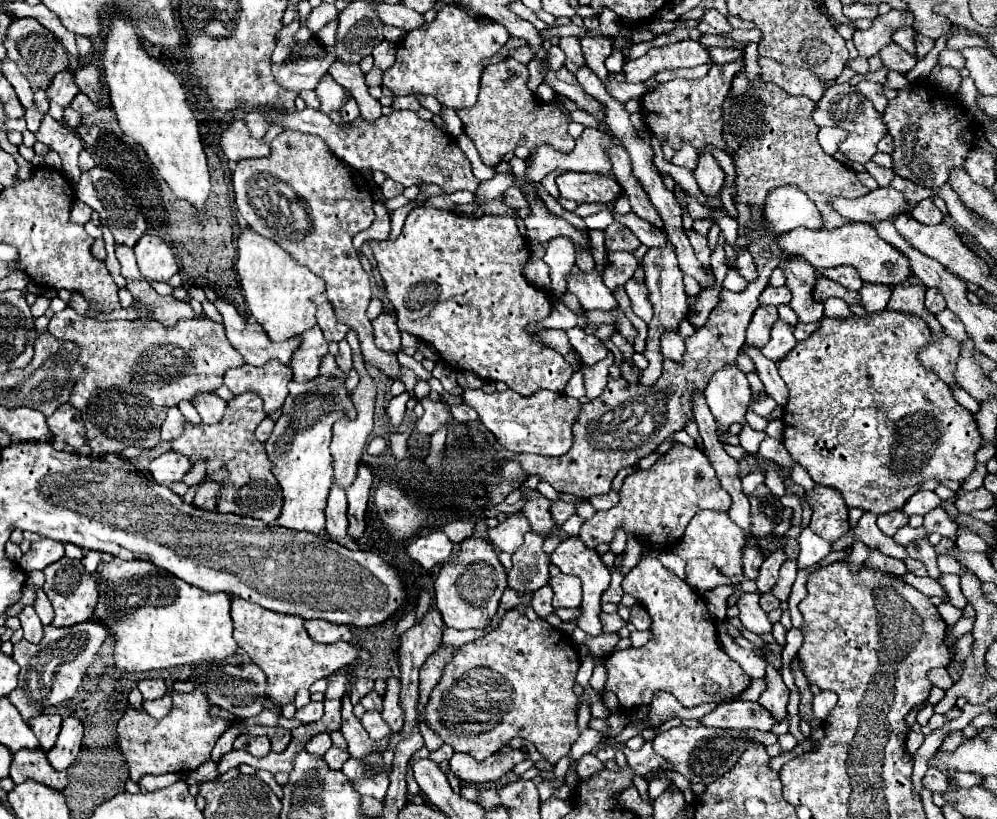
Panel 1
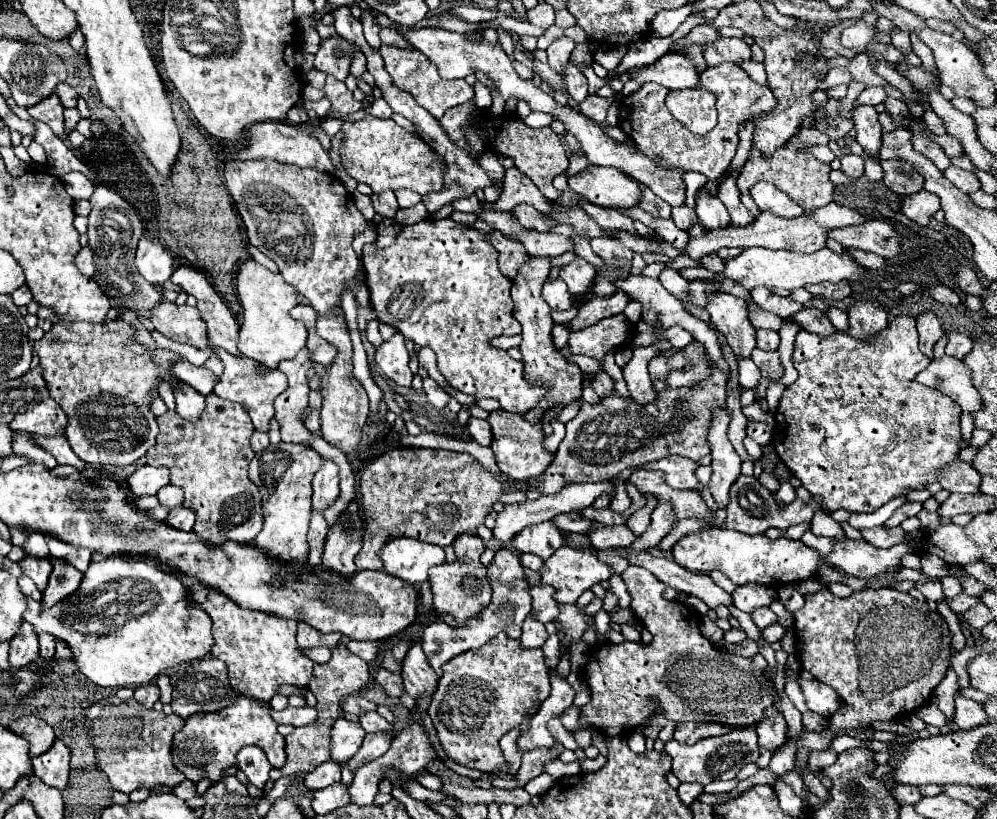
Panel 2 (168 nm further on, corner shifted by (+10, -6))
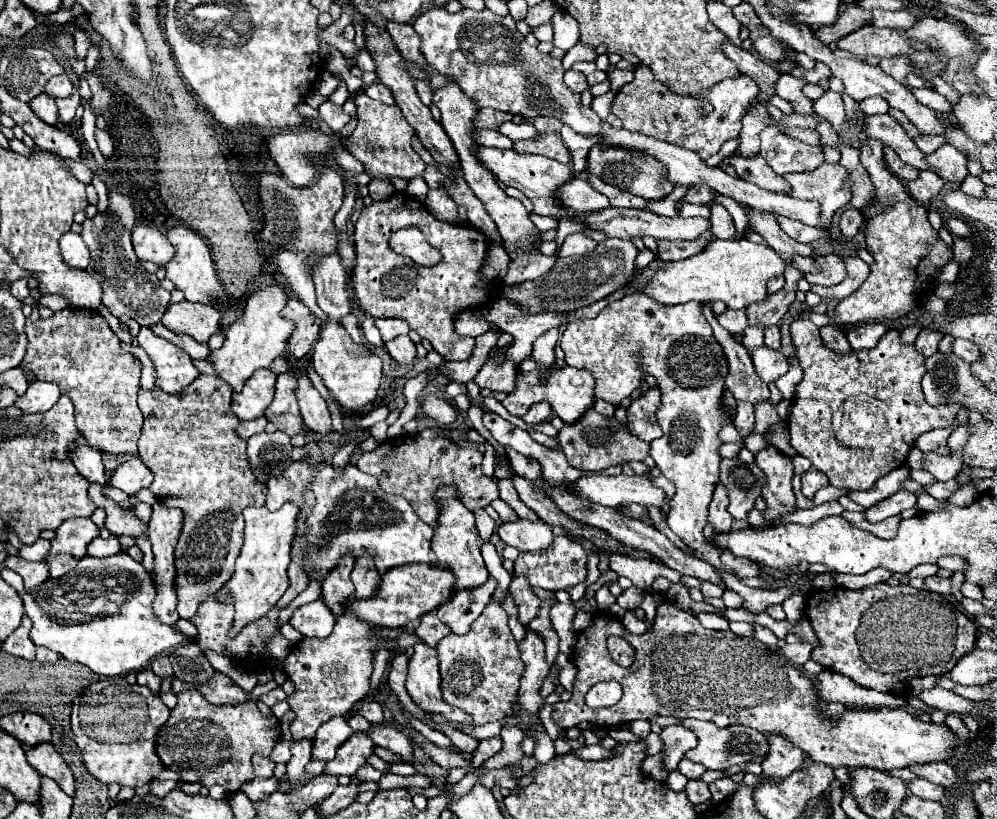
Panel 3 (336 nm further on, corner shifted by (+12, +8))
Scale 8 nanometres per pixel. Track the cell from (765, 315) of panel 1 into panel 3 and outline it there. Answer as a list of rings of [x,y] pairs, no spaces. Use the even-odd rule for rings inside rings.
[[[769,325],[765,329],[765,345],[771,349],[781,349],[781,335],[779,335],[777,325]]]

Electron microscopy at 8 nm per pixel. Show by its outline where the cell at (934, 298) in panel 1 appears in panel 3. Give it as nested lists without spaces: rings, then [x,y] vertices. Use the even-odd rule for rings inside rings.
[[[923,329],[915,341],[915,347],[919,353],[923,353],[925,357],[931,357],[937,351],[939,341],[943,339],[941,331],[933,331],[933,329]]]

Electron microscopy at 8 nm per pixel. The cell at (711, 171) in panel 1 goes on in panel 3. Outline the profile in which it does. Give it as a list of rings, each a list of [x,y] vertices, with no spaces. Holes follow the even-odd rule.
[[[717,201],[709,203],[709,209],[711,209],[711,223],[713,223],[711,233],[719,239],[733,239],[735,237],[735,225],[733,225],[733,219],[727,213],[727,209],[723,205],[719,205]]]

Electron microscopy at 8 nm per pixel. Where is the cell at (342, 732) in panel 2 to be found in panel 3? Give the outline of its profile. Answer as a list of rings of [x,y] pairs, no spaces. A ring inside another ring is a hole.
[[[331,717],[331,721],[325,721],[319,727],[319,733],[313,741],[313,759],[331,761],[335,757],[335,749],[347,741],[347,737],[353,735],[353,729],[349,727],[345,717]]]

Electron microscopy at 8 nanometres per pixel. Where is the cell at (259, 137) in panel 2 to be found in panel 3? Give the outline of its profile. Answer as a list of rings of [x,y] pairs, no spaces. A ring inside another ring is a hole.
[[[325,101],[317,111],[319,111],[323,123],[327,123],[335,133],[339,133],[339,131],[351,121],[351,117],[345,115],[345,113],[341,111],[341,107],[335,107],[331,101]]]

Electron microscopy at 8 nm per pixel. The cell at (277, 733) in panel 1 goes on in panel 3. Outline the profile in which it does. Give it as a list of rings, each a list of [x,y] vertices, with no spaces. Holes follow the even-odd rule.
[[[197,689],[181,691],[179,703],[171,717],[157,733],[157,755],[163,765],[181,773],[181,781],[199,781],[205,787],[221,785],[235,793],[245,783],[253,781],[253,753],[269,755],[281,739],[281,721],[273,715],[263,715],[255,701],[239,705],[211,705]]]

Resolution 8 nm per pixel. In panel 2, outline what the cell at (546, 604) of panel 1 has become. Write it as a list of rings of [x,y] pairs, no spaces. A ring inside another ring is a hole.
[[[531,615],[523,623],[523,633],[521,633],[521,647],[525,649],[539,649],[547,641],[549,633],[545,631],[543,623],[537,623]]]

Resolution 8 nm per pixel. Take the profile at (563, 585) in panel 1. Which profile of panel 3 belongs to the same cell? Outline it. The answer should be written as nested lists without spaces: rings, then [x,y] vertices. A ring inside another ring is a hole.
[[[515,575],[509,587],[515,597],[515,603],[519,605],[519,621],[523,625],[529,625],[529,621],[535,619],[541,609],[541,599],[533,593],[533,587],[529,585],[527,577],[523,577],[523,575]]]

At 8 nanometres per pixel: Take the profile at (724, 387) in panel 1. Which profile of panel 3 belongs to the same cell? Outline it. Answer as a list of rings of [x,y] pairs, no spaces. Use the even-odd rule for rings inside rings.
[[[721,483],[715,487],[715,493],[709,505],[709,523],[715,527],[717,533],[731,529],[731,523],[733,523],[733,517],[727,513],[727,489],[723,489]]]

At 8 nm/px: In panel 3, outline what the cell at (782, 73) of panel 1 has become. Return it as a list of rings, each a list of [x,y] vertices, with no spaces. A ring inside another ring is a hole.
[[[637,65],[633,81],[617,91],[615,101],[611,105],[611,113],[623,121],[625,129],[653,135],[673,145],[691,149],[705,161],[707,157],[717,155],[725,141],[735,139],[739,135],[743,111],[747,111],[747,105],[755,101],[757,93],[759,87],[745,73],[741,73],[739,77],[725,79],[717,83],[713,89],[709,89],[713,113],[704,113],[699,98],[681,97],[671,92],[661,81],[653,77],[651,69],[647,69],[645,65]]]

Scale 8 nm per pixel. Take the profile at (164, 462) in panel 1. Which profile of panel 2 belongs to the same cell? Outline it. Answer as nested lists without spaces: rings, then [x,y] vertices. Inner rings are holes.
[[[139,467],[129,479],[127,487],[133,493],[133,497],[145,497],[145,495],[157,495],[161,487],[169,483],[169,471],[167,467]]]

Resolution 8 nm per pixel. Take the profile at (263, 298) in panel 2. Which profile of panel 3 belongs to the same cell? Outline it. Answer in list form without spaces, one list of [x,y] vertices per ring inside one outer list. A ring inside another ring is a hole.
[[[257,285],[257,289],[247,297],[243,315],[225,329],[225,343],[221,349],[213,351],[207,359],[215,365],[217,377],[227,381],[233,391],[241,391],[243,383],[261,367],[269,367],[275,357],[287,353],[287,341],[295,329],[293,321],[281,317],[281,309],[287,303],[287,291],[283,285]]]

